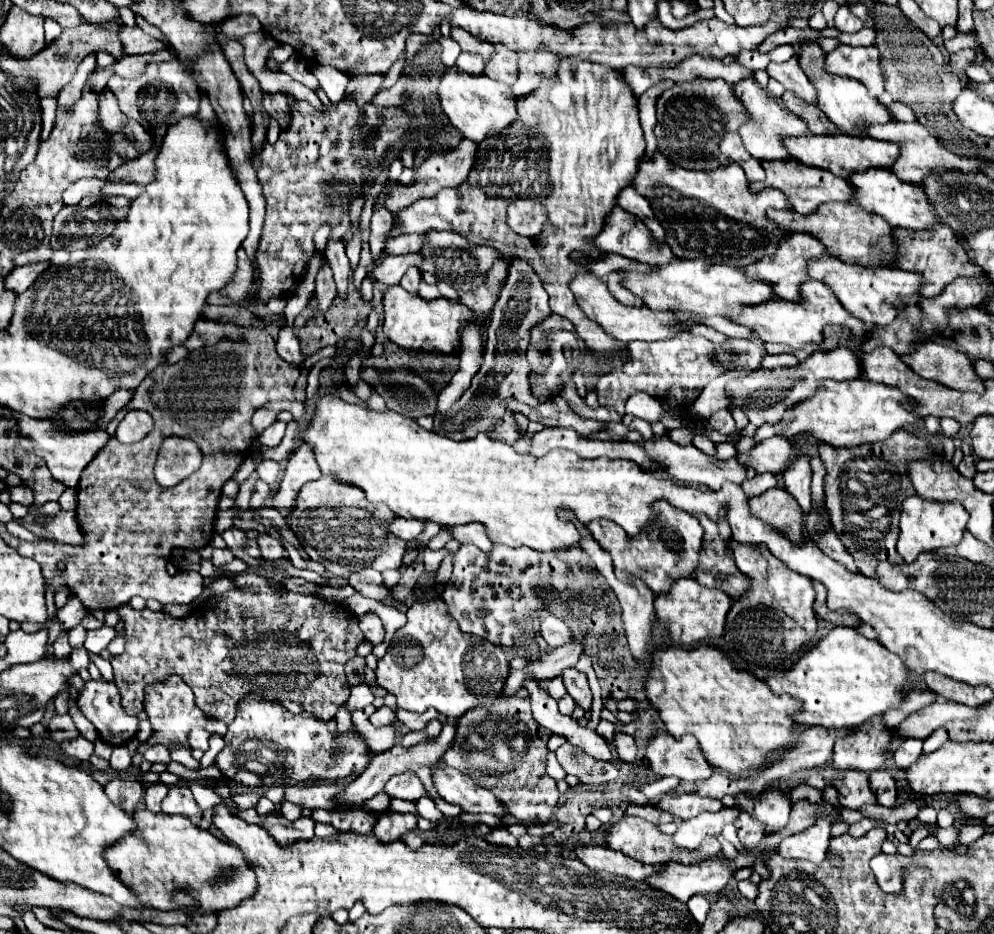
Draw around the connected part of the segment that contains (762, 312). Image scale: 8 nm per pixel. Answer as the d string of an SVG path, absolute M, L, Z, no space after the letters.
M808 279L800 285L800 299L798 301L768 299L762 305L744 307L742 313L730 321L734 321L736 325L754 329L762 337L762 341L766 341L766 343L778 343L778 345L784 345L790 349L800 349L804 345L822 345L826 323L844 325L852 331L854 337L864 337L862 321L856 319L854 315L850 315L840 305L840 301L836 301L836 295L826 285L822 285L820 281L814 281L814 279Z

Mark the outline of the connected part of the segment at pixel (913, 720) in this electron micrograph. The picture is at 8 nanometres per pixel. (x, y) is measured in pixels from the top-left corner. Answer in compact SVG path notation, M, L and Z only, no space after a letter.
M938 699L936 703L906 717L898 727L894 727L894 731L900 737L928 739L940 725L944 725L948 721L966 721L968 717L974 717L976 709L978 707L956 705L954 701Z

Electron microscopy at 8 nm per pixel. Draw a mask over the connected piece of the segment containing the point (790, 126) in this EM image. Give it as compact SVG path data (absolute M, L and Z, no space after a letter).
M746 77L746 79L738 81L738 83L734 83L732 91L734 91L736 101L740 101L744 111L750 115L750 119L740 127L740 137L742 137L742 143L746 147L746 151L752 157L760 159L760 161L764 161L764 159L772 161L776 157L790 157L788 151L784 149L782 139L806 133L808 131L806 123L800 117L796 117L794 113L790 113L786 109L786 105L782 103L782 99L776 99L768 89L760 87L754 77Z

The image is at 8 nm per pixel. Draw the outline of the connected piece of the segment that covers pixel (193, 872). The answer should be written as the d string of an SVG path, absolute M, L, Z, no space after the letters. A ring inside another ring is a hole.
M136 809L132 813L136 829L104 849L104 859L116 877L146 905L154 909L182 909L172 901L174 891L186 891L200 903L200 911L220 911L238 905L256 891L256 875L248 869L240 849L216 839L186 817ZM230 875L230 879L208 883L210 877Z

